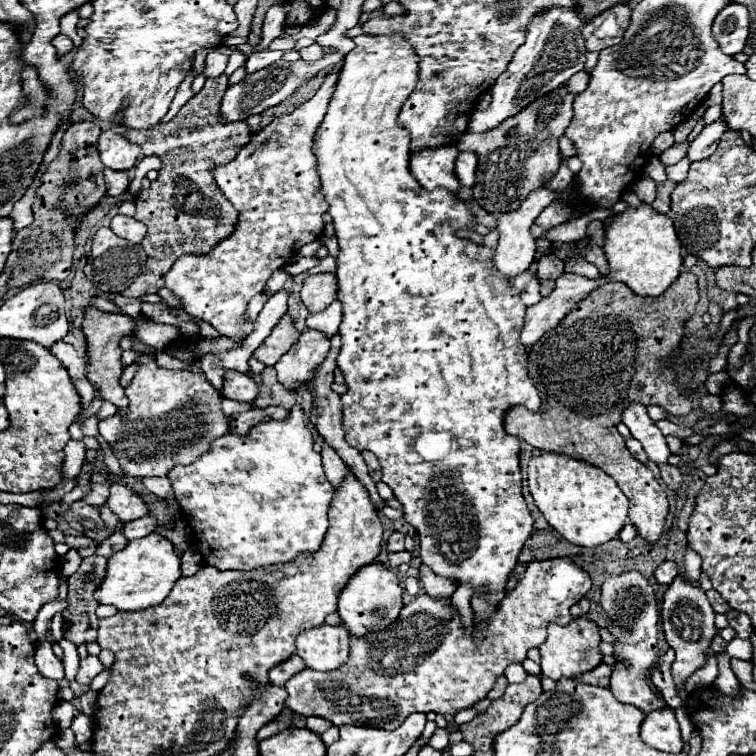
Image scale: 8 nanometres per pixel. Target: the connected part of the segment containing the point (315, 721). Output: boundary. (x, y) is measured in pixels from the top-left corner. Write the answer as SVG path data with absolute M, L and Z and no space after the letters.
M310 716L310 718L306 718L306 728L312 730L312 732L316 732L316 734L322 734L322 732L328 730L330 726L332 726L330 720L324 720L324 718L318 718L318 716Z

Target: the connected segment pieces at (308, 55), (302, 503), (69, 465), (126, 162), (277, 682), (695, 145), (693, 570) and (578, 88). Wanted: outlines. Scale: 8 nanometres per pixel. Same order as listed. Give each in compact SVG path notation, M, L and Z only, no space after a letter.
M314 42L312 45L302 48L300 54L303 60L318 60L322 57L323 50L321 46Z
M294 406L288 420L256 424L244 436L226 434L190 466L174 466L168 472L176 500L194 532L194 542L206 564L216 566L218 570L250 570L288 562L298 552L314 552L320 548L328 528L328 506L334 492L324 476L322 458L312 448L314 426L316 406L310 416L302 412L302 406Z
M70 440L64 448L64 462L62 462L62 476L64 478L76 478L82 464L84 464L84 454L86 454L86 448L84 448L84 442L76 442L76 440Z
M112 130L100 134L98 150L102 164L112 170L130 170L132 166L136 166L142 154L142 148L138 144L126 140L122 134Z
M290 656L288 660L284 660L282 664L276 664L270 672L268 672L268 678L270 678L270 684L274 686L284 686L288 678L292 678L296 672L300 672L304 668L304 662L298 658L298 656Z
M718 118L716 122L704 126L704 130L694 138L694 142L690 144L688 148L688 158L692 162L696 160L702 160L702 158L708 158L710 154L714 154L722 134L728 130L728 124L724 118Z
M686 546L686 552L684 552L684 568L686 568L686 574L688 574L688 580L698 584L698 576L700 576L700 568L702 566L702 560L700 556L690 548Z
M580 70L578 74L574 74L574 76L572 76L572 80L568 82L568 84L570 84L568 88L570 88L574 94L580 94L580 92L588 86L588 78L590 78L590 76L588 76L588 72L586 72L586 70Z

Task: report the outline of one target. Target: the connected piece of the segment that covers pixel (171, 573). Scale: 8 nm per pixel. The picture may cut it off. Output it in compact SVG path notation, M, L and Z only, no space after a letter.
M152 532L146 538L128 542L124 550L114 552L108 558L106 578L102 588L96 592L96 598L100 604L114 604L118 610L144 610L148 606L160 604L180 576L180 558L172 542L158 532Z

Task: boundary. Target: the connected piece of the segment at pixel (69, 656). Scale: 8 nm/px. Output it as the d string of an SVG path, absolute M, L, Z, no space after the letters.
M60 640L58 644L60 644L60 648L64 650L62 664L64 664L66 680L70 680L70 682L72 682L72 680L74 680L74 676L76 676L76 672L78 672L78 662L80 662L78 652L76 652L76 646L74 646L72 642L68 642L68 640Z

